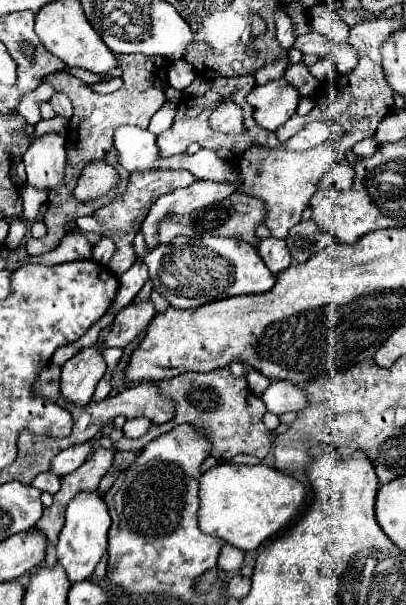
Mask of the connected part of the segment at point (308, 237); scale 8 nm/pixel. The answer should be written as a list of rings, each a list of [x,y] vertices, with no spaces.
[[[311,219],[297,223],[285,239],[289,253],[297,263],[307,261],[313,253],[325,249],[333,241],[335,237],[329,231],[323,231],[323,227],[315,225]]]

